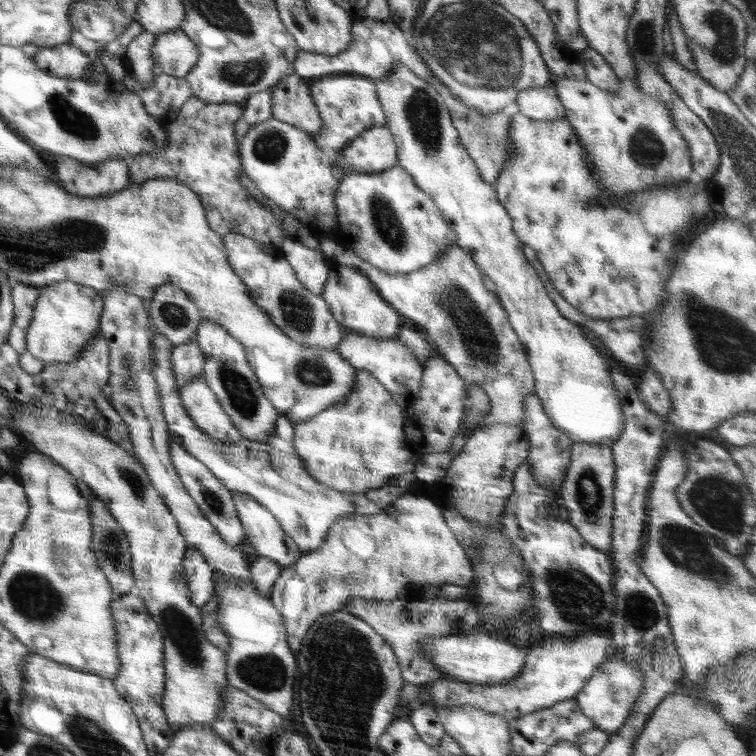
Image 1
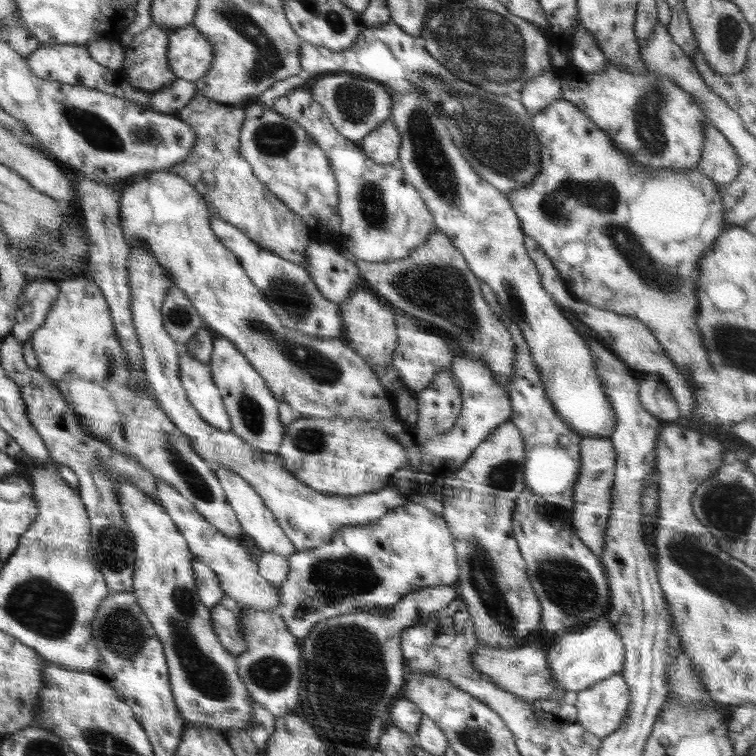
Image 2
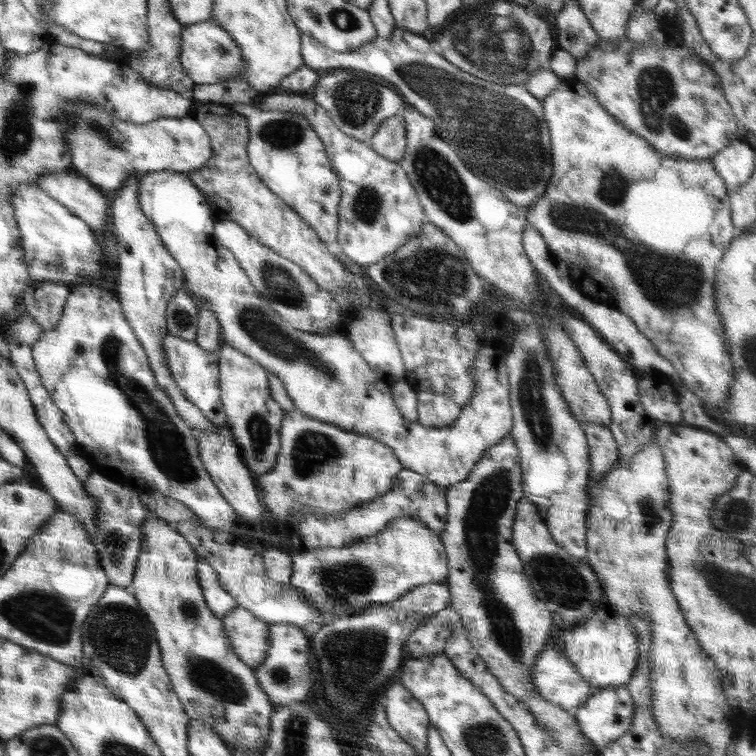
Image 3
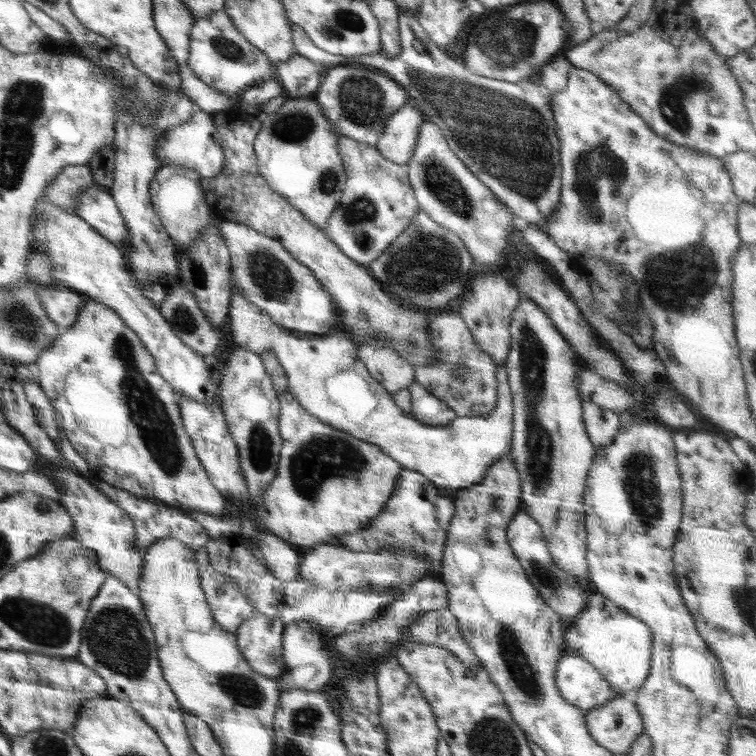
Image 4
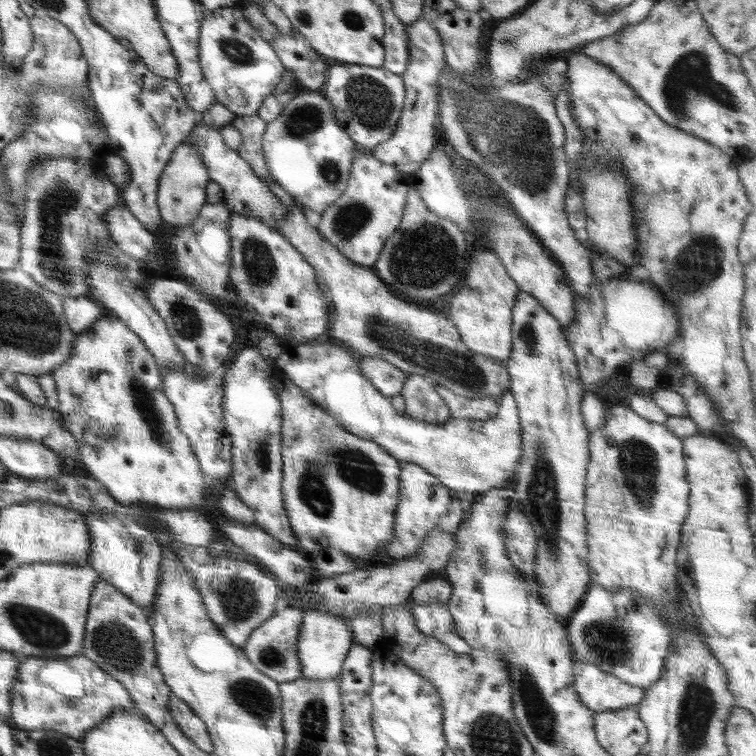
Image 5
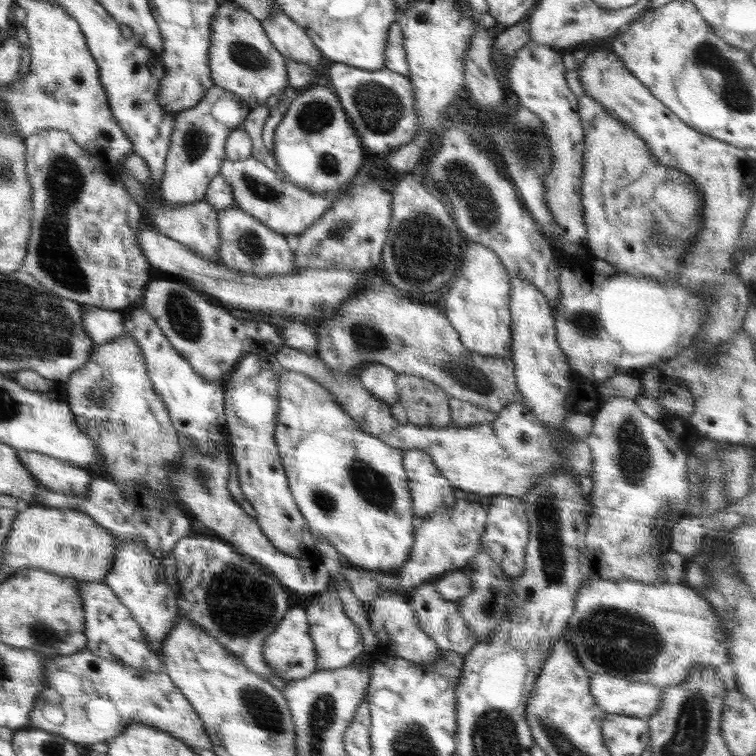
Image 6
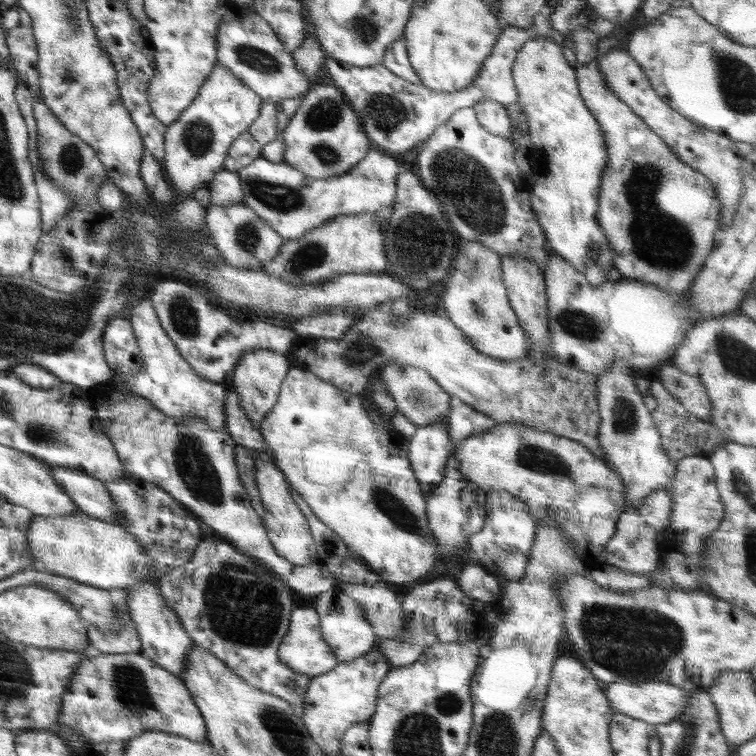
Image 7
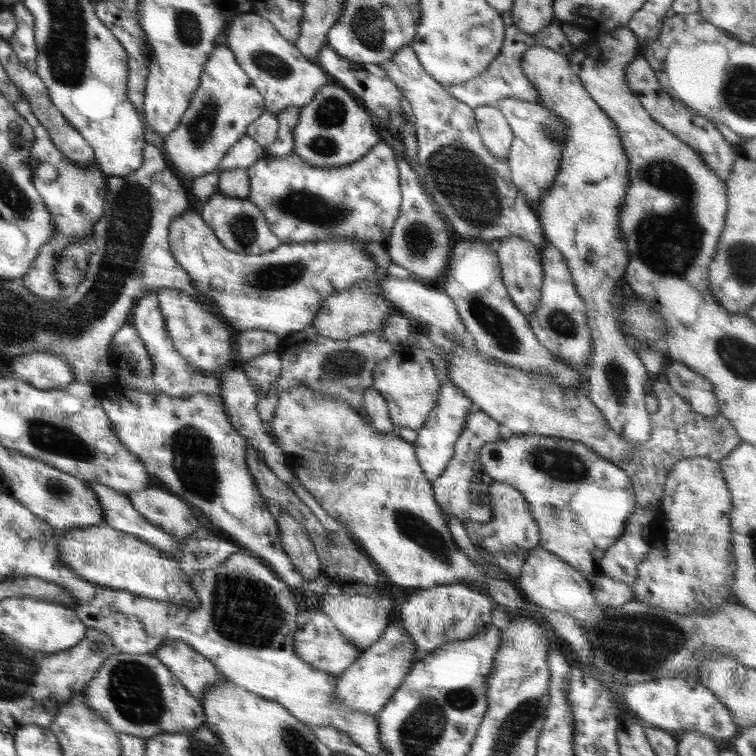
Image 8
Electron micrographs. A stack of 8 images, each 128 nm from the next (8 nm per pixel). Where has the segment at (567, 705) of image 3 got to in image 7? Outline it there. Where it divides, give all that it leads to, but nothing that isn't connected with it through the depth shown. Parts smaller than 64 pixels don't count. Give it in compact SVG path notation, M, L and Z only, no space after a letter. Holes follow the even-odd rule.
M662 681L608 683L604 693L614 712L626 714L652 725L666 724L672 722L674 718L680 718L690 702L690 691Z

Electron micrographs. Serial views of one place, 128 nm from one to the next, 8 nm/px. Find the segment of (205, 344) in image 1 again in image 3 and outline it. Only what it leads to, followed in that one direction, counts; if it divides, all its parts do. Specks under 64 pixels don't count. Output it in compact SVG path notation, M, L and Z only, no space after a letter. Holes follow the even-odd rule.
M226 344L220 346L218 354L218 380L221 404L227 416L227 431L239 444L242 460L256 482L257 478L270 473L277 464L284 411L272 398L268 372L258 362Z

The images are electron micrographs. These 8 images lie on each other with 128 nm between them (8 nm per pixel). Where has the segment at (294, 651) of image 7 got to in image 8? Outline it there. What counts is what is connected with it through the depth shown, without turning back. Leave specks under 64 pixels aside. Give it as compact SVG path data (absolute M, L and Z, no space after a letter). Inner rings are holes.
M308 609L299 612L296 617L296 627L298 630L294 634L294 649L302 657L302 661L312 665L314 669L340 674L354 664L354 660L363 651L360 647L346 641L330 617L319 610Z

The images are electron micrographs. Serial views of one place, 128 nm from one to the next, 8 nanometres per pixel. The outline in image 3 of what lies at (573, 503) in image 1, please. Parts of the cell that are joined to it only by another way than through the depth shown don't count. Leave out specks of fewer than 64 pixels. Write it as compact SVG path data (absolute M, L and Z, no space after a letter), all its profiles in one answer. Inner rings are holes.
M600 423L582 424L590 453L590 481L608 473L617 462L617 444L610 427Z

